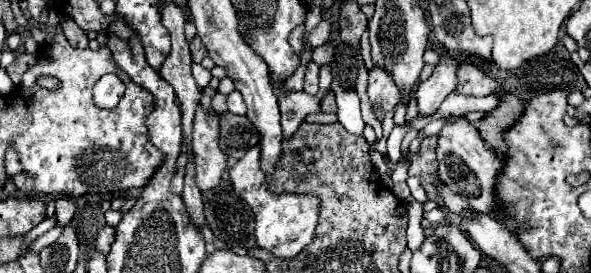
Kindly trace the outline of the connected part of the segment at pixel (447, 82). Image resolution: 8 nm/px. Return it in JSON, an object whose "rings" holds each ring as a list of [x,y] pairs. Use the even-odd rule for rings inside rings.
{"rings":[[[443,56],[435,66],[435,72],[425,82],[421,82],[417,90],[421,116],[433,114],[441,106],[441,102],[457,88],[457,68],[459,60]]]}

